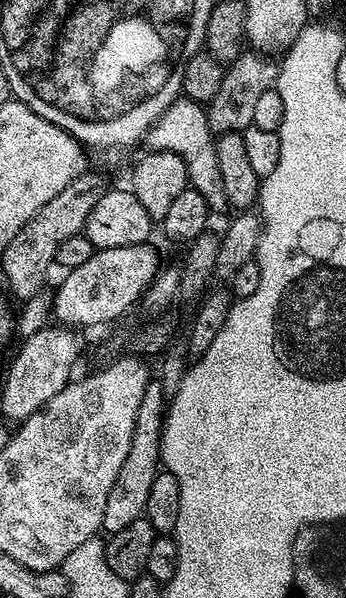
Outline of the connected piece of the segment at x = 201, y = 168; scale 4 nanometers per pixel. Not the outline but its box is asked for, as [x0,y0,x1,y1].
[146,97,229,212]

